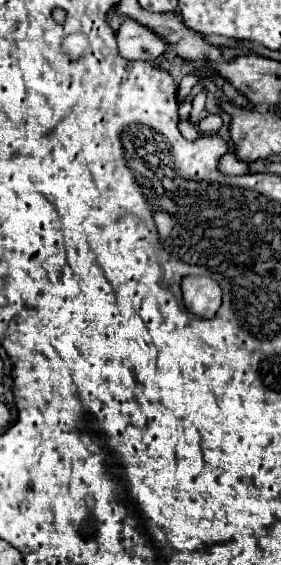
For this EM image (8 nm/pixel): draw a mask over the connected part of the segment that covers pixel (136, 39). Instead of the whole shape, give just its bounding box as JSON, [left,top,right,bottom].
[115,18,167,60]

